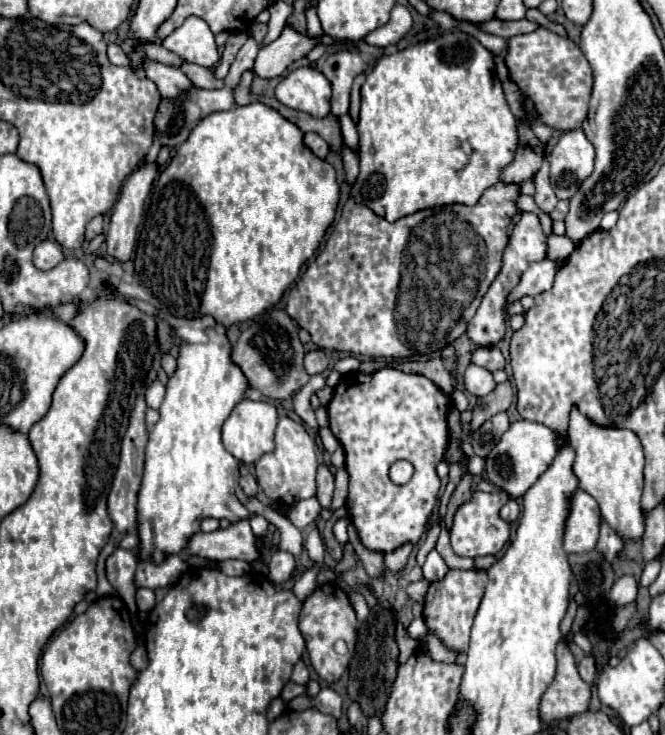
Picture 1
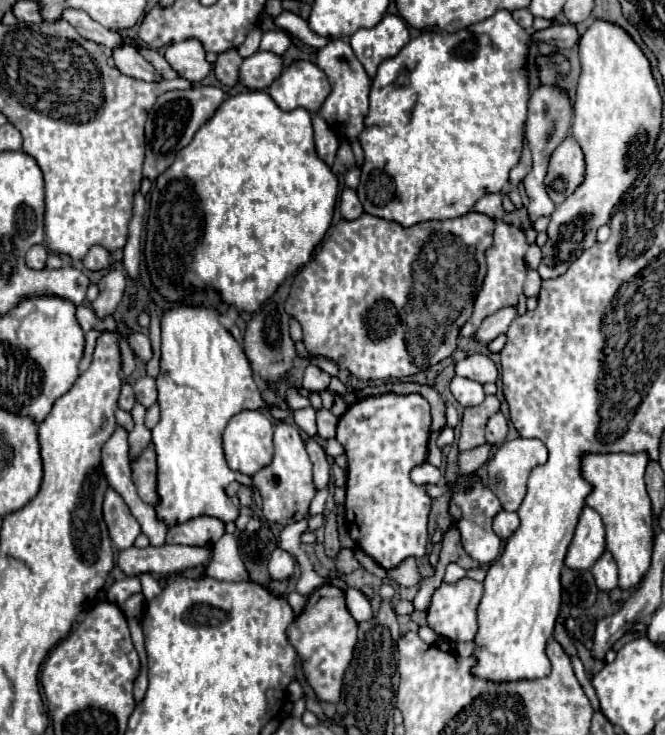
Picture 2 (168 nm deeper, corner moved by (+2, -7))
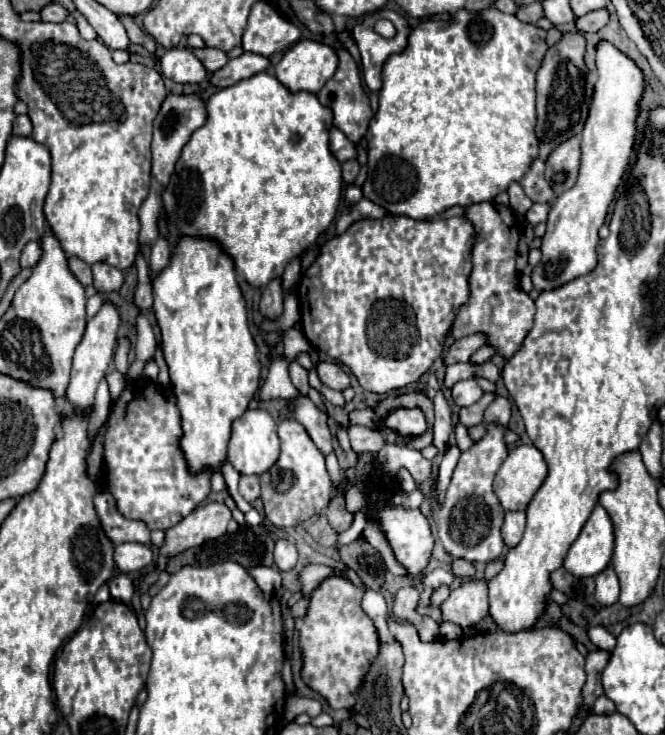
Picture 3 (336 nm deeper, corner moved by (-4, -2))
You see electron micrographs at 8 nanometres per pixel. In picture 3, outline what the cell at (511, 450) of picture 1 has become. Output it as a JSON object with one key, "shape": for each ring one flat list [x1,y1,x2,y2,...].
{"shape":[[518,444,510,450,494,478,494,492,506,512,526,510,548,474,546,460,536,446]]}

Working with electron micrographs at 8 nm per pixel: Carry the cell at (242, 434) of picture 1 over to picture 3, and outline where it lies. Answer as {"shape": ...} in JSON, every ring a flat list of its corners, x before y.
{"shape":[[246,410,232,424,232,438,228,442,228,460,240,474,264,474,280,456,280,440,276,434,276,422,272,416,262,410]]}

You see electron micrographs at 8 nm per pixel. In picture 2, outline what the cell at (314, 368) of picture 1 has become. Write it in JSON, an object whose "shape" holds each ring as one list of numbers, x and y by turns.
{"shape":[[308,365,304,371,304,387,310,391,320,391,320,389,328,389,330,383,330,375,324,373,318,365]]}

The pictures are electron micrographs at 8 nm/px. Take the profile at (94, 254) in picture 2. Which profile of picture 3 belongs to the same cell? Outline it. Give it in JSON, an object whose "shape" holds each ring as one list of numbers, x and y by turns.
{"shape":[[104,262,94,264,92,274,94,274,96,292,118,292,122,288,124,274,114,266,108,266]]}

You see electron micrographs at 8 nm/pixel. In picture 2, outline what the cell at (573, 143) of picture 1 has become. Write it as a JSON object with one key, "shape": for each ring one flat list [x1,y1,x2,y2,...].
{"shape":[[566,137,552,153,548,175,544,179,550,199,558,205,572,195,586,175,586,161,574,137]]}

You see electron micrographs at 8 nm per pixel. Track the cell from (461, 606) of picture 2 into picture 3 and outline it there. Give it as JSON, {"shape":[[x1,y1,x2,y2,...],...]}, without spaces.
{"shape":[[468,580,460,588,454,588,440,608,444,622,454,622,462,628,478,624,488,614,486,580]]}

